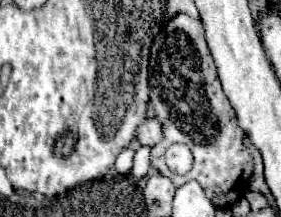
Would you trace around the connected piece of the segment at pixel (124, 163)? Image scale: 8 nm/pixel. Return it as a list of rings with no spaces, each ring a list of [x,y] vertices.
[[[123,149],[123,151],[119,153],[119,157],[117,157],[117,161],[115,161],[115,171],[117,171],[119,175],[127,175],[127,173],[129,173],[129,167],[131,167],[131,163],[133,163],[133,155],[135,155],[133,149]]]

